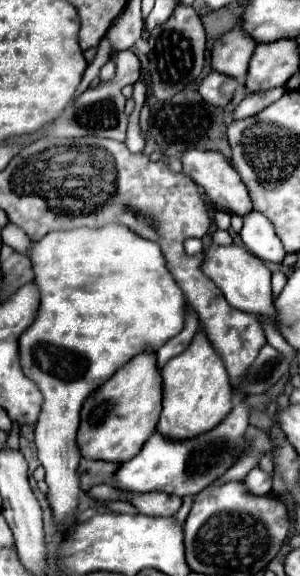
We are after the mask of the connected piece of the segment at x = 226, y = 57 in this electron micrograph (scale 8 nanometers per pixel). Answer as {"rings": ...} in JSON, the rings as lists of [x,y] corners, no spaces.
{"rings":[[[234,28],[216,40],[216,44],[212,46],[210,64],[216,72],[242,82],[246,76],[252,50],[254,50],[252,38],[248,38],[242,30]]]}

